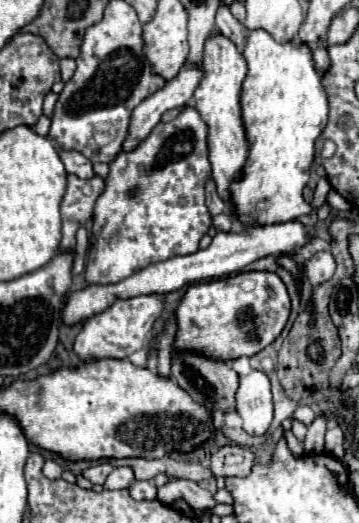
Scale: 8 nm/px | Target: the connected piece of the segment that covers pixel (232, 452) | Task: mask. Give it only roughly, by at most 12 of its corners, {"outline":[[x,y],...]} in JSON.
{"outline":[[223,446],[211,456],[215,476],[249,476],[255,454]]}

